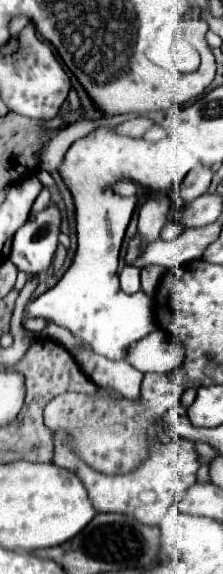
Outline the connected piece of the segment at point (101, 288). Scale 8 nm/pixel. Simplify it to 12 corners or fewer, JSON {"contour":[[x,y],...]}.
{"contour":[[95,128],[59,166],[77,250],[27,316],[121,360],[157,328],[119,288],[123,236],[153,184],[147,144]]}

